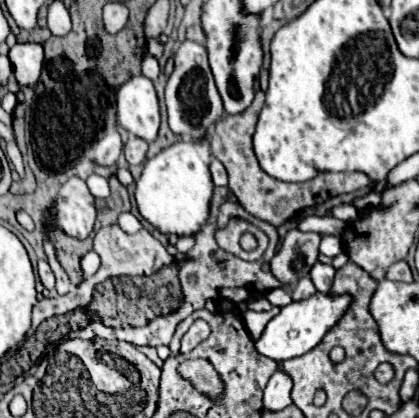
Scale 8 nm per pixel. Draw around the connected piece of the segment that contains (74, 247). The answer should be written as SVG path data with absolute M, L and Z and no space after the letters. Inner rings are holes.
M52 232L52 240L56 246L56 254L58 260L62 264L62 268L66 270L66 274L70 276L70 282L74 286L78 286L82 282L82 268L80 268L80 260L86 252L92 250L92 240L94 236L88 236L86 240L74 240L62 232Z

